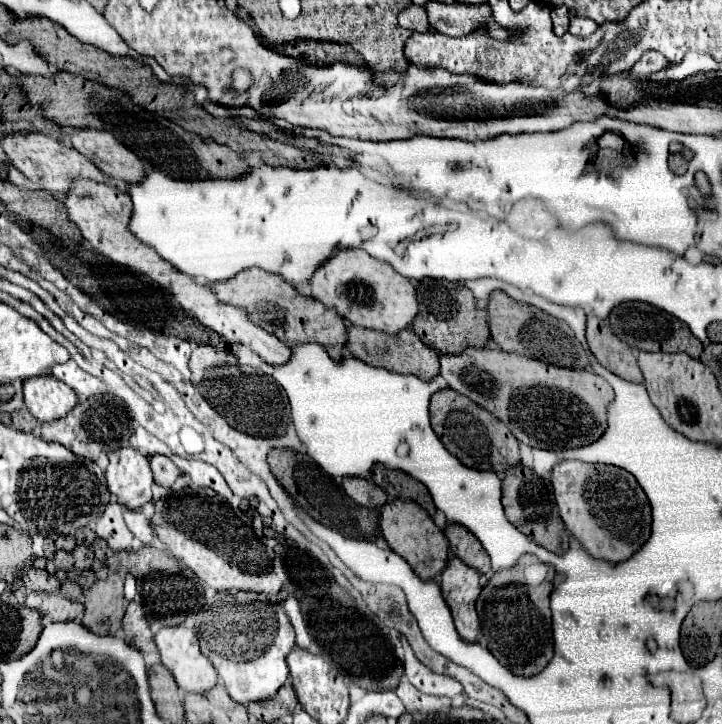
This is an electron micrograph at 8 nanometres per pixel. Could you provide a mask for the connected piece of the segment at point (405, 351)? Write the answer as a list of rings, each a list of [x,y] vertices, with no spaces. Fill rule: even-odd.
[[[347,326],[347,352],[351,352],[355,358],[371,364],[371,366],[381,366],[399,374],[415,374],[421,380],[431,380],[433,376],[439,374],[439,354],[425,346],[413,330],[401,330],[397,334],[385,334],[379,330],[369,330],[361,326]]]

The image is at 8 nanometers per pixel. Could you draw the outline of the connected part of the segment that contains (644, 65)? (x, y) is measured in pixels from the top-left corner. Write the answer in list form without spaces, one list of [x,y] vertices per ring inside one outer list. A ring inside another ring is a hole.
[[[649,50],[649,52],[645,52],[645,54],[637,60],[637,64],[633,66],[631,74],[633,74],[635,78],[645,78],[645,76],[649,76],[649,74],[655,74],[655,72],[667,68],[667,66],[669,66],[669,60],[665,60],[665,56],[661,56],[661,54],[655,52],[655,50]]]

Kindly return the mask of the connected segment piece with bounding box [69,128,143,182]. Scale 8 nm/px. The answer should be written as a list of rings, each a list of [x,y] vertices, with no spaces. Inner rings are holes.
[[[73,128],[69,136],[73,148],[89,158],[105,176],[123,182],[139,182],[143,178],[141,160],[117,142],[113,134],[93,128]]]

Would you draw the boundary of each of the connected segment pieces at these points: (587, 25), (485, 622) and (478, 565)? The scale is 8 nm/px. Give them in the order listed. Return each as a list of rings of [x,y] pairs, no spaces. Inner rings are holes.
[[[579,16],[571,18],[569,32],[571,32],[573,36],[589,36],[589,34],[593,34],[595,30],[597,30],[597,24],[595,24],[593,20],[589,20],[589,18],[579,18]]]
[[[517,562],[513,568],[499,570],[491,576],[489,584],[481,590],[481,596],[477,600],[477,614],[481,620],[481,636],[489,652],[511,672],[519,676],[533,676],[541,672],[553,658],[549,610],[549,594],[553,590],[553,584],[551,572],[541,584],[527,584],[523,566],[525,562]]]
[[[447,524],[443,532],[449,540],[449,548],[453,556],[463,560],[467,566],[475,568],[477,572],[483,574],[489,572],[489,556],[483,550],[481,542],[473,534],[469,534],[467,528],[463,528],[461,524]]]

